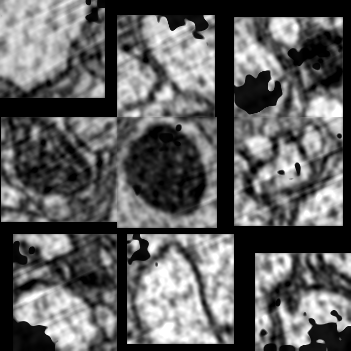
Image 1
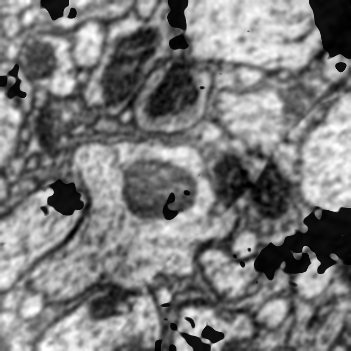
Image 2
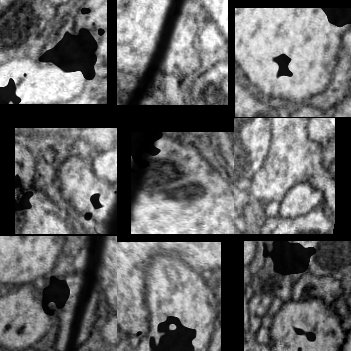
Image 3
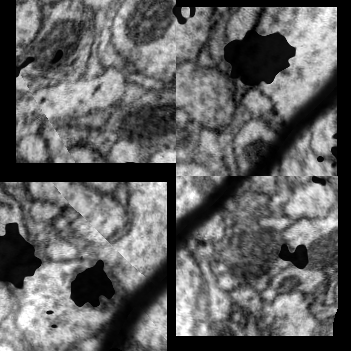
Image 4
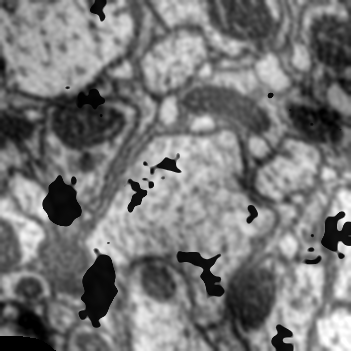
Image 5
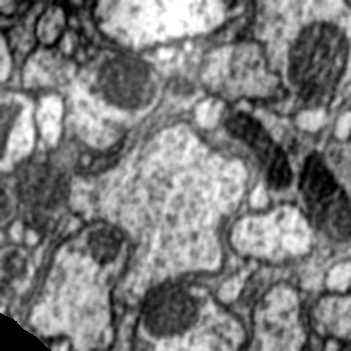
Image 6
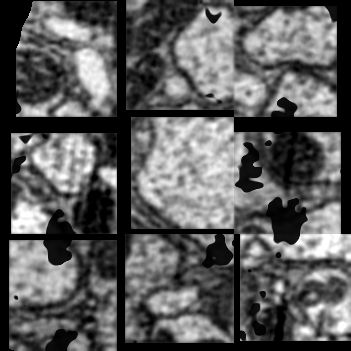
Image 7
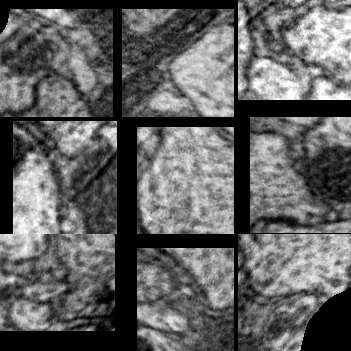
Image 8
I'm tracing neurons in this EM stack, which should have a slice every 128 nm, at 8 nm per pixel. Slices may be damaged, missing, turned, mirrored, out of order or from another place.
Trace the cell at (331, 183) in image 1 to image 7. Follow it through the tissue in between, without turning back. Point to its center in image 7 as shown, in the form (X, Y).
(313, 35)

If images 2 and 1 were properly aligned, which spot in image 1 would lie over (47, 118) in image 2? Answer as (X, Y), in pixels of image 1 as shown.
(80, 266)

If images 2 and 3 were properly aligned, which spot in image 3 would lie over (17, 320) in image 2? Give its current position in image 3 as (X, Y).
(107, 350)

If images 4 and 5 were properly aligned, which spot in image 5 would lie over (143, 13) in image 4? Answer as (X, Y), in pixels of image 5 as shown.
(247, 4)

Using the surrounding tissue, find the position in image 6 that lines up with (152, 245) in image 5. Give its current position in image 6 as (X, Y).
(126, 222)

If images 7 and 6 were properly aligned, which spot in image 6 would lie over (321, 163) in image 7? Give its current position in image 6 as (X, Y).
(154, 333)

